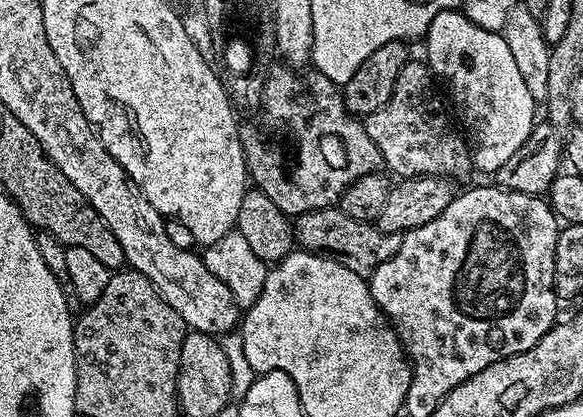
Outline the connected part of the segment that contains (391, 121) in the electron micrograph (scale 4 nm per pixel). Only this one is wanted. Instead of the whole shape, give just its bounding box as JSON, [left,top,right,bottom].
[365,61,472,177]

